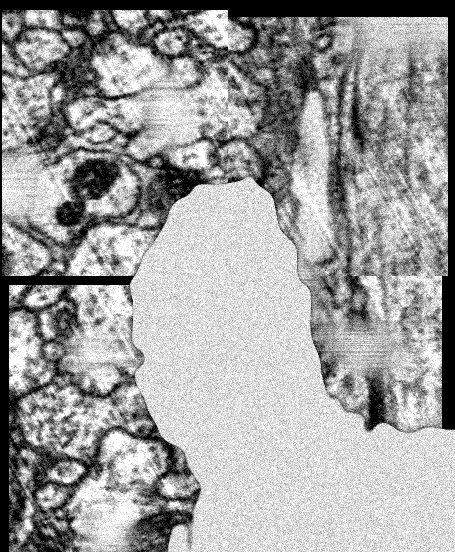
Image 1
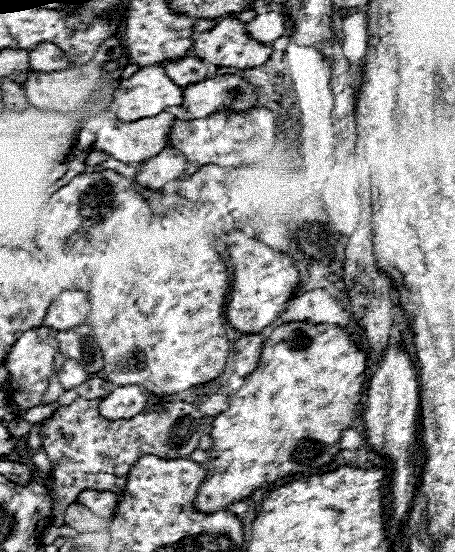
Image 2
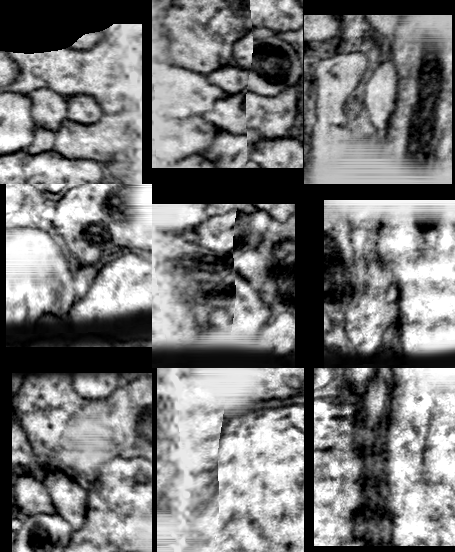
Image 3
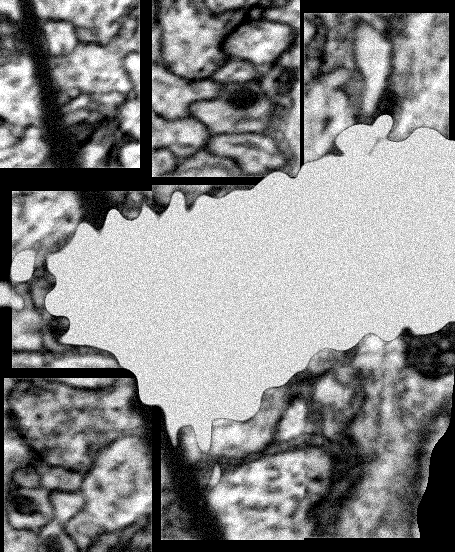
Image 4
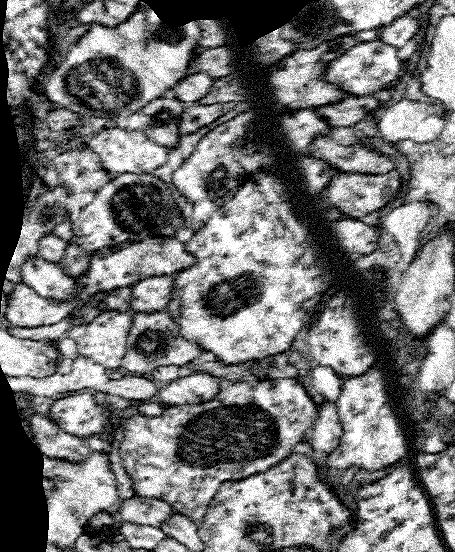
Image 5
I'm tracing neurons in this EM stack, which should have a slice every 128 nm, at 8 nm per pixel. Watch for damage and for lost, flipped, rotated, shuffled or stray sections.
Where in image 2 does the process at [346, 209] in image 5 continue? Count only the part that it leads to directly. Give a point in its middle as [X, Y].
[229, 140]

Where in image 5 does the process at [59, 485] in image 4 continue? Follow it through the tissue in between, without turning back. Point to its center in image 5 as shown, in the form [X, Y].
[180, 528]

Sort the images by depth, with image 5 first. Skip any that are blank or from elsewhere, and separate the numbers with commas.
5, 4, 3, 2, 1

